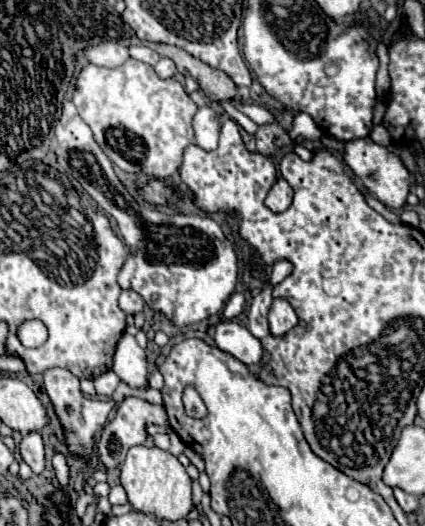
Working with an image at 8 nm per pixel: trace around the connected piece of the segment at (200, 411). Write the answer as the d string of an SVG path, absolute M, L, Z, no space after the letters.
M186 386L182 400L184 400L184 408L186 408L188 416L192 416L192 418L206 418L206 404L202 402L202 398L194 390L194 386Z

